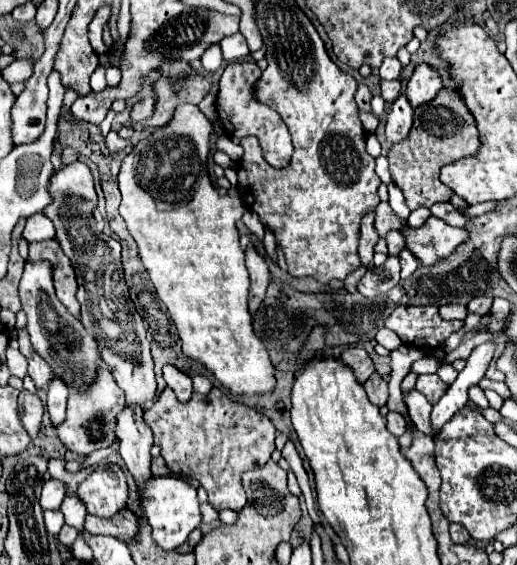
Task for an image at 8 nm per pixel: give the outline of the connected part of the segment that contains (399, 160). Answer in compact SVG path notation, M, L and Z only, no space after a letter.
M454 89L440 91L430 103L420 105L414 111L414 125L410 135L402 141L392 145L388 153L392 181L402 189L406 203L410 209L418 207L432 207L434 203L448 201L452 191L440 183L440 169L464 155L474 155L478 147L478 131L476 121L468 115L464 101L456 95Z

